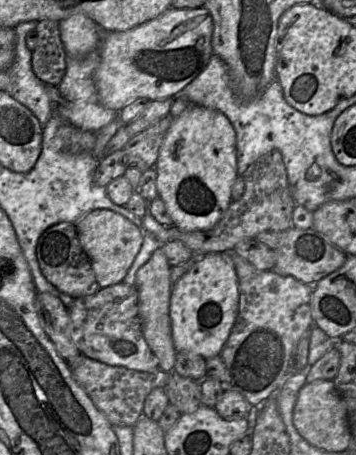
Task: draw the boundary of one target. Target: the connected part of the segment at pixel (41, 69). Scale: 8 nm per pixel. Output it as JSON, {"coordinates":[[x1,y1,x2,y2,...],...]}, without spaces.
{"coordinates":[[38,21,35,32,38,44,32,51,32,69,44,84,58,87,65,75,67,62,67,54,60,38,59,22]]}

